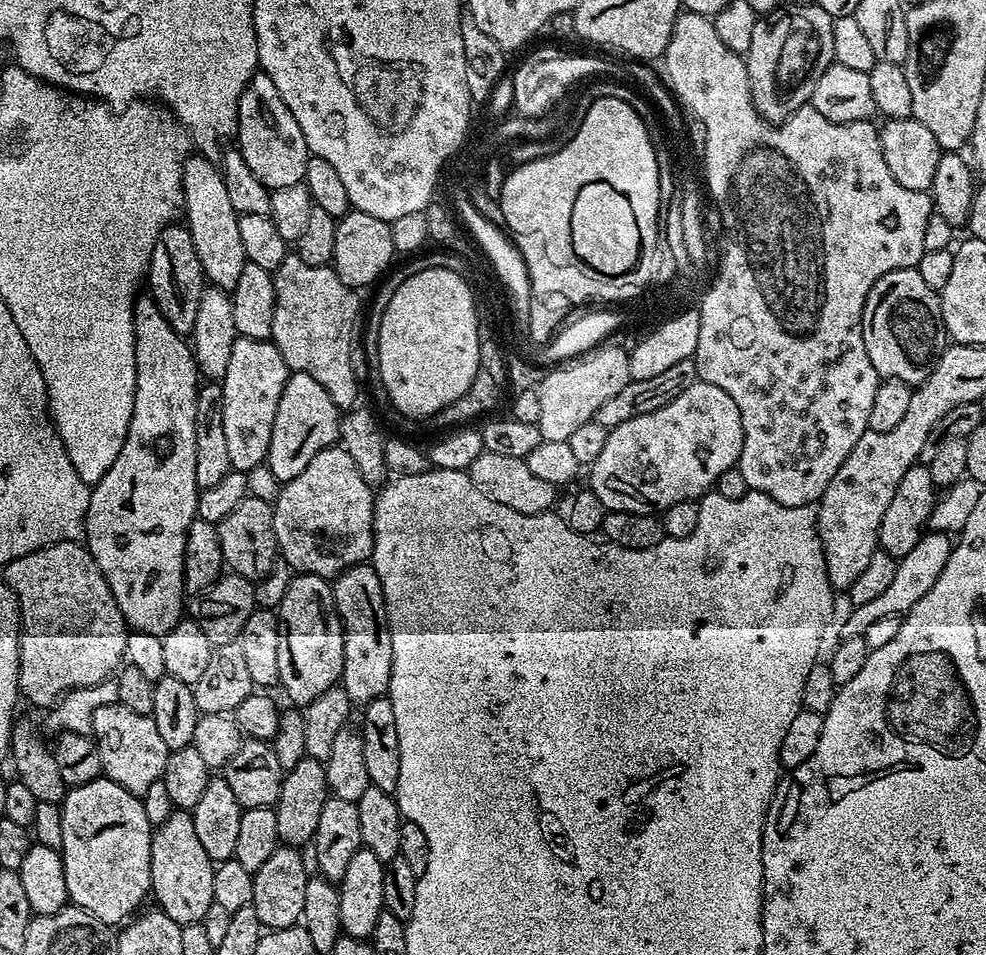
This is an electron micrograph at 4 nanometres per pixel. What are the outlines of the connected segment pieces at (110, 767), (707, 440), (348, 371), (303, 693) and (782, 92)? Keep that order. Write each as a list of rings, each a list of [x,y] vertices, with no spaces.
[[[119,702],[100,705],[92,716],[93,729],[101,728],[104,733],[98,737],[97,750],[101,759],[101,770],[107,779],[118,782],[135,796],[143,797],[154,782],[162,779],[166,770],[166,758],[170,749],[158,735],[158,726],[154,726],[152,715],[134,714],[134,710],[126,710]]]
[[[697,382],[690,390],[678,394],[674,402],[611,429],[602,454],[590,465],[590,487],[607,511],[662,514],[674,502],[699,501],[705,492],[713,491],[718,478],[739,465],[743,441],[742,418],[738,406],[734,406],[734,398],[726,390],[718,390],[718,386]]]
[[[288,254],[281,265],[274,271],[274,306],[273,330],[271,341],[282,354],[286,366],[292,372],[310,374],[326,394],[335,402],[337,409],[351,410],[357,407],[360,396],[362,376],[352,376],[352,336],[362,336],[362,304],[351,288],[340,288],[342,278],[332,266],[310,266],[302,262],[297,254]]]
[[[314,574],[293,575],[290,590],[278,609],[280,649],[279,687],[296,706],[307,706],[324,691],[337,687],[344,674],[344,627],[336,612],[331,583]]]
[[[819,2],[806,6],[789,3],[757,19],[746,63],[752,105],[763,120],[783,124],[811,101],[818,78],[822,78],[836,58],[833,19]]]

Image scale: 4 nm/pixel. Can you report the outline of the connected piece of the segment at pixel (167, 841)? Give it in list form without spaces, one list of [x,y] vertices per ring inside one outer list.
[[[173,810],[170,818],[166,818],[166,822],[160,824],[152,834],[152,857],[150,858],[150,874],[152,875],[152,891],[151,895],[156,896],[159,911],[165,912],[167,916],[178,925],[198,924],[201,923],[206,914],[206,910],[210,910],[212,905],[212,895],[214,894],[214,861],[206,854],[206,849],[202,846],[201,840],[198,839],[198,833],[194,831],[194,818],[191,811],[188,810]]]

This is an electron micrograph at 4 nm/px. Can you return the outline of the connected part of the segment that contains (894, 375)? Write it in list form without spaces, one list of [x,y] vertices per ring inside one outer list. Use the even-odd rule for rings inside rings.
[[[919,267],[890,270],[890,274],[882,274],[874,282],[864,303],[862,330],[866,354],[870,354],[874,370],[884,380],[897,380],[909,386],[926,382],[946,347],[939,295],[926,286]]]

